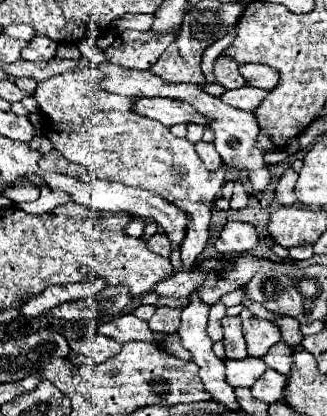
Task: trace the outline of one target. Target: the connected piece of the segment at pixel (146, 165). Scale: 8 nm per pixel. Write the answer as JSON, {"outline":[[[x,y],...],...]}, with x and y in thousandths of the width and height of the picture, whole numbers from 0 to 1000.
{"outline":[[[242,161],[113,200],[101,233],[138,286],[131,325],[217,392],[260,406],[229,430],[272,440],[278,450],[346,440],[352,488],[370,488],[370,445],[388,445],[486,464],[535,498],[572,507],[584,541],[572,541],[572,570],[554,589],[554,627],[566,651],[596,651],[615,632],[609,613],[639,575],[645,493],[651,474],[670,469],[670,454],[688,440],[694,397],[682,392],[664,411],[639,411],[609,382],[590,344],[529,329],[517,305],[486,291],[419,276],[407,267],[413,243],[401,233],[327,224],[309,209],[309,190],[315,175],[303,166]]]}

